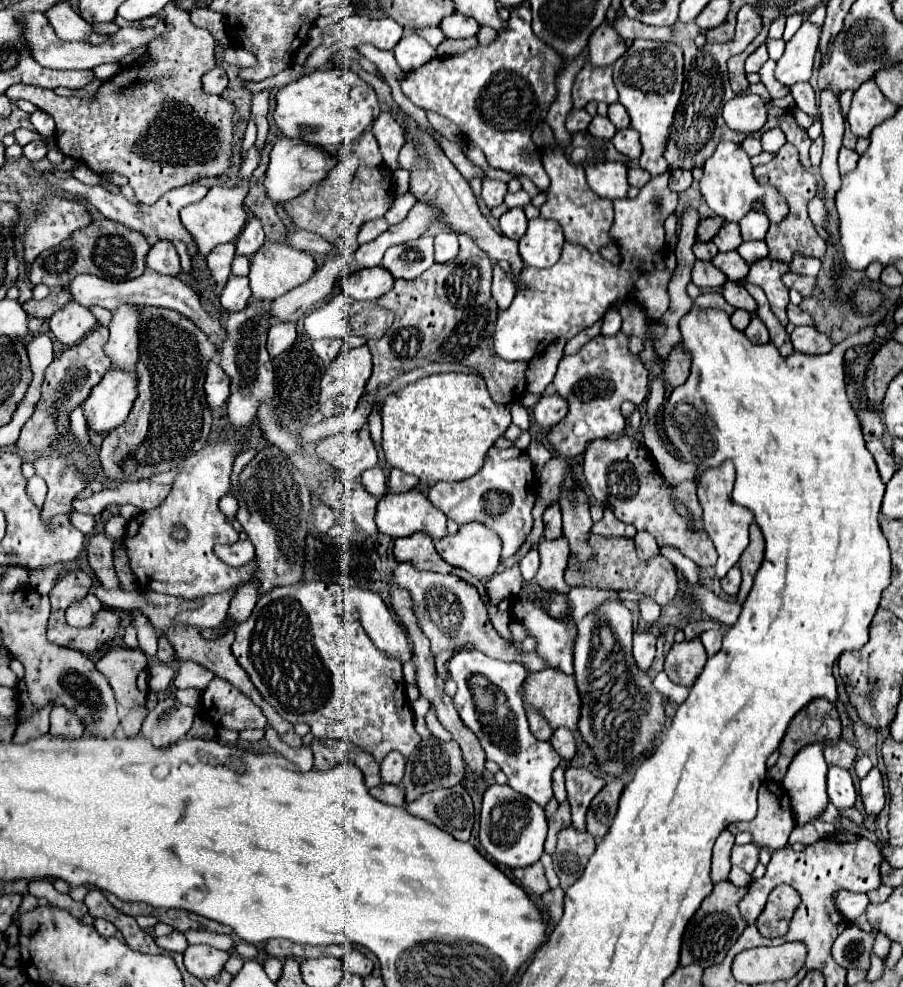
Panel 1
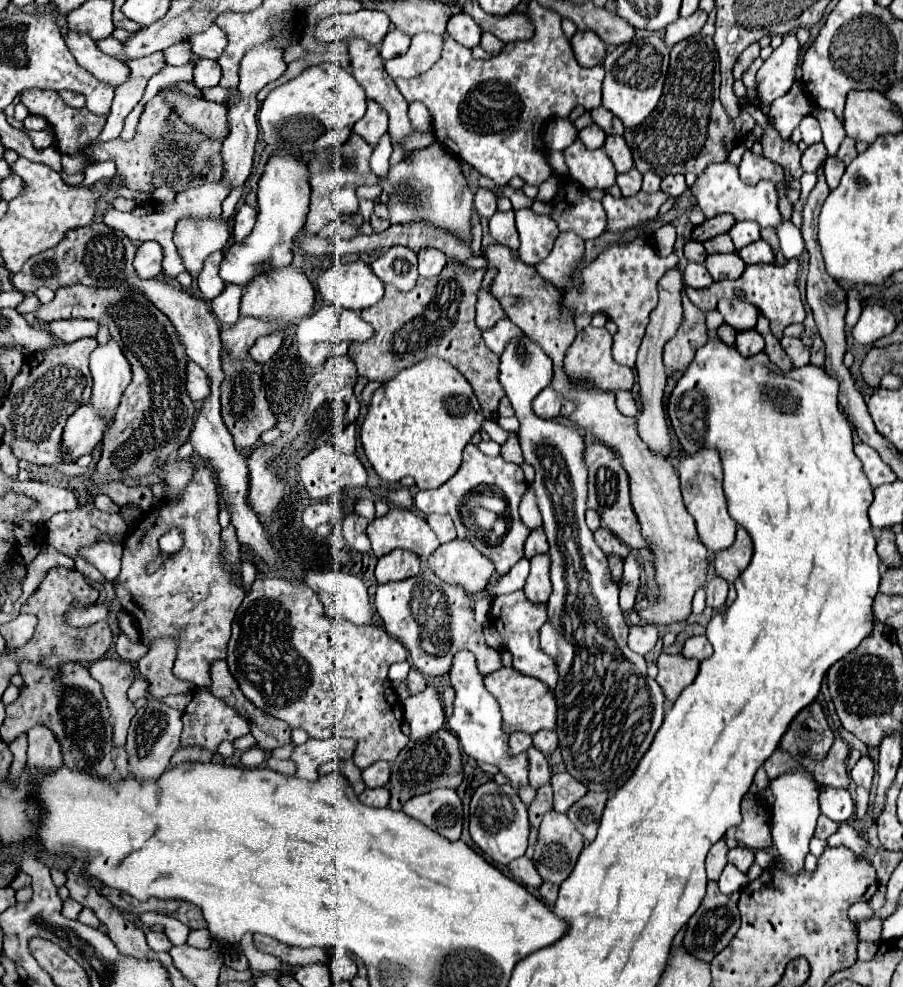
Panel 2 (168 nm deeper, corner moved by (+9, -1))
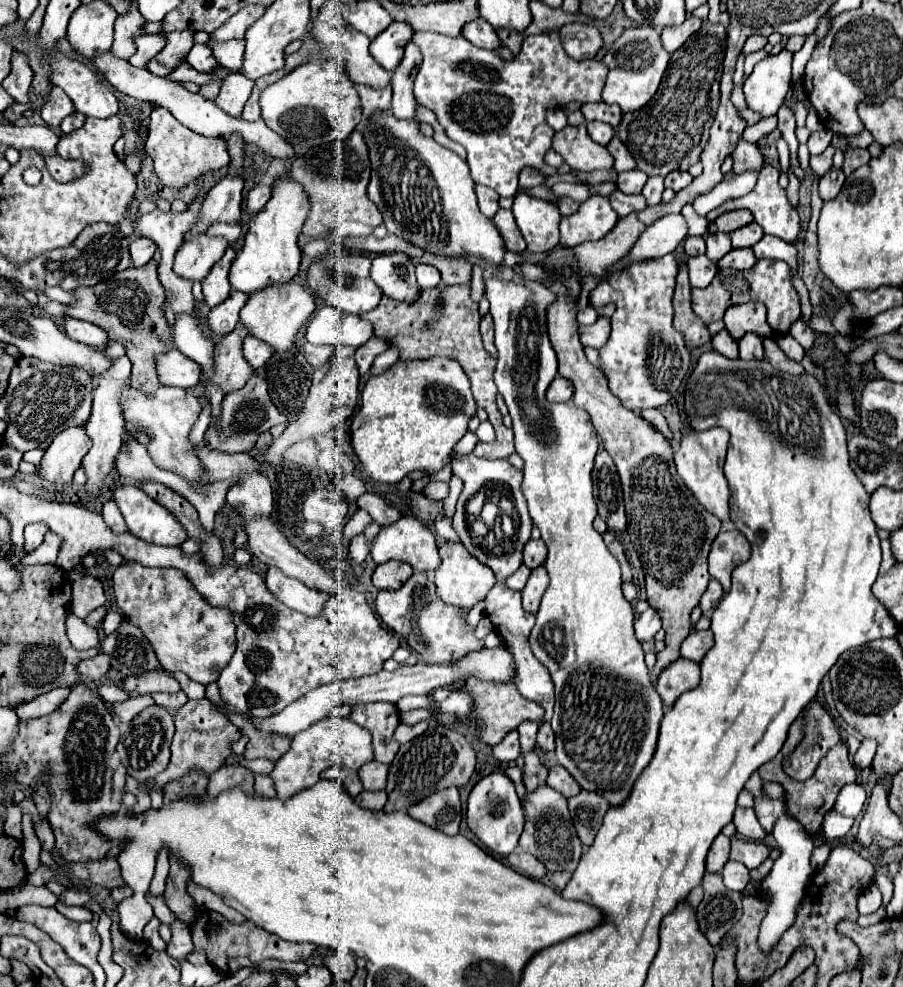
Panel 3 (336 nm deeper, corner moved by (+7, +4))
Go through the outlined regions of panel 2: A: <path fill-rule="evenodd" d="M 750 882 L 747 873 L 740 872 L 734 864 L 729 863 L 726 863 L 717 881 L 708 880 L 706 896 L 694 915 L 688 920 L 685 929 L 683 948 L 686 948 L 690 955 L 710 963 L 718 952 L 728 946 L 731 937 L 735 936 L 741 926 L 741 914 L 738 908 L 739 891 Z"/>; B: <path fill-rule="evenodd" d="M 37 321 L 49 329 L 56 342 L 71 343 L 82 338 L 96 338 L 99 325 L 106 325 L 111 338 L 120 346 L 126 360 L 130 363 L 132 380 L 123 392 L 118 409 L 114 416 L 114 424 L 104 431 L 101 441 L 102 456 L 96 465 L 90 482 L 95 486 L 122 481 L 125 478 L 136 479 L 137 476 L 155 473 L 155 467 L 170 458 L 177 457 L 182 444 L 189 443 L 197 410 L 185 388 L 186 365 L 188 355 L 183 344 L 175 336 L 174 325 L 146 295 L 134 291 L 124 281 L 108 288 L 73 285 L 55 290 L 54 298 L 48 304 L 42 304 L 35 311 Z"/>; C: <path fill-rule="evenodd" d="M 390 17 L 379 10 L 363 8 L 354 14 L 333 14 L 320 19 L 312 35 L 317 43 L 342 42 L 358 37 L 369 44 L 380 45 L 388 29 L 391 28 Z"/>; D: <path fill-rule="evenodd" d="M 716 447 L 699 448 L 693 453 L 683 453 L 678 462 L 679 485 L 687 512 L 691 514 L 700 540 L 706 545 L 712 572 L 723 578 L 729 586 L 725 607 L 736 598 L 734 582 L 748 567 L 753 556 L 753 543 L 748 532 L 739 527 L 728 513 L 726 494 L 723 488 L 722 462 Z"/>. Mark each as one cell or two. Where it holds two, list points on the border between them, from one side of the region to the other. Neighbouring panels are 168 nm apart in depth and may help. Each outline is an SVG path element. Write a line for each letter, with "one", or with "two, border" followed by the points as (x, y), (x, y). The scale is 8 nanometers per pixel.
A: two, border (717, 881), (717, 886), (724, 893), (738, 892)
B: two, border (44, 324), (52, 320), (70, 317), (94, 319), (99, 324)
C: one
D: two, border (738, 526), (732, 543), (728, 547), (720, 549), (712, 557), (711, 563)

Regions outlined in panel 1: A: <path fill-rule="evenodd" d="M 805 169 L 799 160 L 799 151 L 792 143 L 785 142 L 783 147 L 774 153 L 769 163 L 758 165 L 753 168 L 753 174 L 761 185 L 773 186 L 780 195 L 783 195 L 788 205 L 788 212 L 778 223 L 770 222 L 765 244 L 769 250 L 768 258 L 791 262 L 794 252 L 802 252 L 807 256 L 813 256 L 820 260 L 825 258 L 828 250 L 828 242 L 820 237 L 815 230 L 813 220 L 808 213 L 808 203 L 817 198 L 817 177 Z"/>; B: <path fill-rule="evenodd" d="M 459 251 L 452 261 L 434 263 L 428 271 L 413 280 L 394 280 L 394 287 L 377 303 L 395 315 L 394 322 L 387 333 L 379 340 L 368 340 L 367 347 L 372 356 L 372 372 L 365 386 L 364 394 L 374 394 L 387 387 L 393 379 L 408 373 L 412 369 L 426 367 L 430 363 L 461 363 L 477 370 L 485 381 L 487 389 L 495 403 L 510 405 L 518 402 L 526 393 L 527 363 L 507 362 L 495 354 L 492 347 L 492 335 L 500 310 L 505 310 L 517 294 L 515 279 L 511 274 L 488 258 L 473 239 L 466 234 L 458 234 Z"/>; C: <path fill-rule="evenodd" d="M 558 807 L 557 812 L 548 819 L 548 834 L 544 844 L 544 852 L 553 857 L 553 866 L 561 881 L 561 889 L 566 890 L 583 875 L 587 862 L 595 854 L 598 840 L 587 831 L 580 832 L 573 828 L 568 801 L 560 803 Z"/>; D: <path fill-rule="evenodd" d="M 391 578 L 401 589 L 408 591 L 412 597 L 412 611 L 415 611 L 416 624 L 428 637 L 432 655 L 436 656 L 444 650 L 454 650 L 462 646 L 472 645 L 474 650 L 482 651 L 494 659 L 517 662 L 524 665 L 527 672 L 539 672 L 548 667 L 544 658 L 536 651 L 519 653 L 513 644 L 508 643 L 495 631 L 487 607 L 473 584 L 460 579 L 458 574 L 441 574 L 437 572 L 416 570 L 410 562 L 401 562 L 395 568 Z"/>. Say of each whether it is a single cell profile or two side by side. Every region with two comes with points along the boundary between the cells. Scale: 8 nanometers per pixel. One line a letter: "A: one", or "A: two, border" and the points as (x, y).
A: one
B: two, border (494, 261), (491, 294), (499, 310)
C: two, border (571, 826), (564, 827), (558, 833), (556, 847), (552, 856)
D: one

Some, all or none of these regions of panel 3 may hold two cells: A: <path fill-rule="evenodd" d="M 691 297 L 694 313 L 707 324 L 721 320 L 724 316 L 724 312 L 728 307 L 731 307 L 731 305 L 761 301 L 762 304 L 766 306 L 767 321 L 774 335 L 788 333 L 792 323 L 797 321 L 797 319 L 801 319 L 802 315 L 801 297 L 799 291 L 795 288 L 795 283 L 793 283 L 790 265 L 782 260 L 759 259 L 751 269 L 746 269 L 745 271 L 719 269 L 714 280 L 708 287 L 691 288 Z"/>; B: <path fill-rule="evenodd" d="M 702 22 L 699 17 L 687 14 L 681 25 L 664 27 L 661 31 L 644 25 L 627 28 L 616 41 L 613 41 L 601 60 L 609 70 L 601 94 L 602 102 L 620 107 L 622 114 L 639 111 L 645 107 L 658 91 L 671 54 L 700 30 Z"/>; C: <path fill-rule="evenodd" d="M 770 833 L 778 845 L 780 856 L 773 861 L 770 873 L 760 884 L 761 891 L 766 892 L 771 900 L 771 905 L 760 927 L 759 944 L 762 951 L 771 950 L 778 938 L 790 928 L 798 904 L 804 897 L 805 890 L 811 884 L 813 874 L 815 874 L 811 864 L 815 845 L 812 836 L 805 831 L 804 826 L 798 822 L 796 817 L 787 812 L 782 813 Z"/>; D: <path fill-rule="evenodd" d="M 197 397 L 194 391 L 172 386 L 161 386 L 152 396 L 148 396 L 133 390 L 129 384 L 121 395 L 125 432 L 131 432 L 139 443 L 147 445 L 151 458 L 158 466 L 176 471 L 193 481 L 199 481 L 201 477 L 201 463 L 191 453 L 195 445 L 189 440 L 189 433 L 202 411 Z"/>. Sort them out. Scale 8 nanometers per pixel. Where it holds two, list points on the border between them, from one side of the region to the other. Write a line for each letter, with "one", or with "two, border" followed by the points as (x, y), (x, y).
A: one
B: two, border (660, 31), (661, 45), (671, 53)
C: one
D: one

